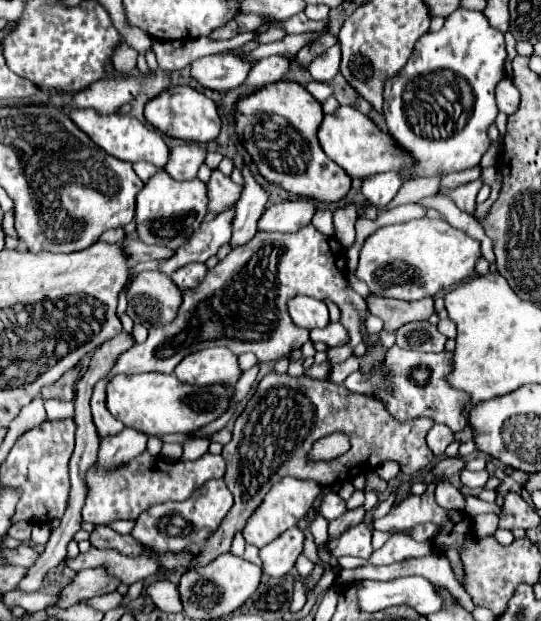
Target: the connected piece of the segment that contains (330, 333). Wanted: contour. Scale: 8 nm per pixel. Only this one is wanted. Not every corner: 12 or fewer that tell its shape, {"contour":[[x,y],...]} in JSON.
{"contour":[[340,322],[310,330],[310,340],[330,348],[348,344],[348,332]]}

